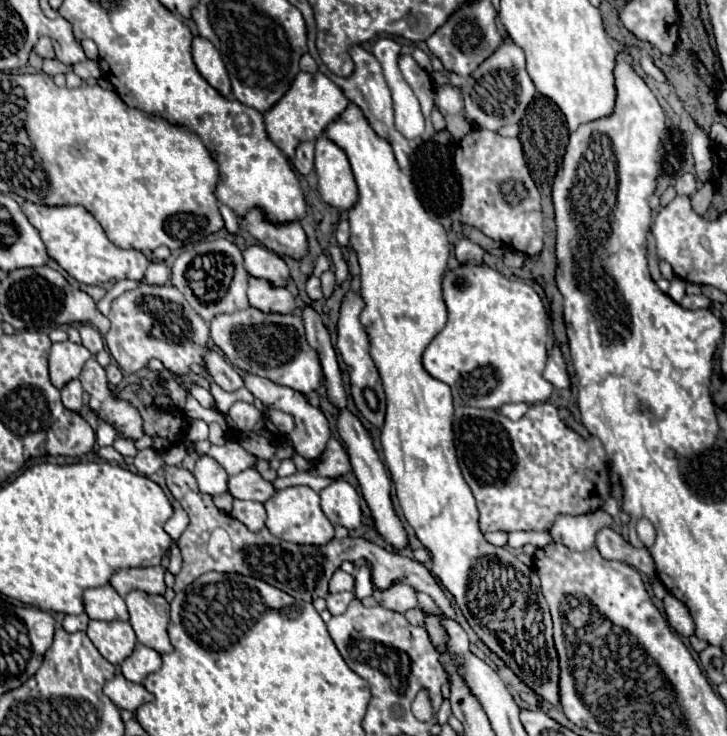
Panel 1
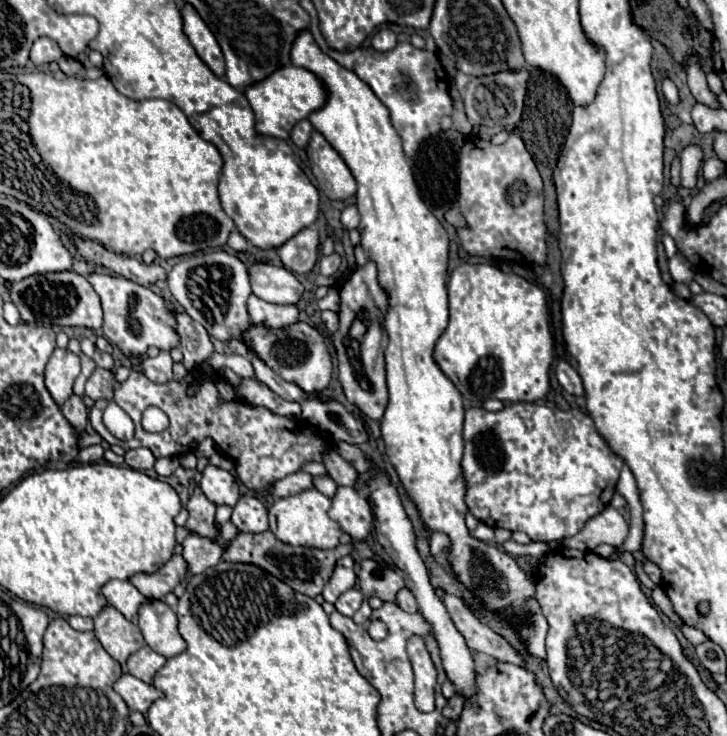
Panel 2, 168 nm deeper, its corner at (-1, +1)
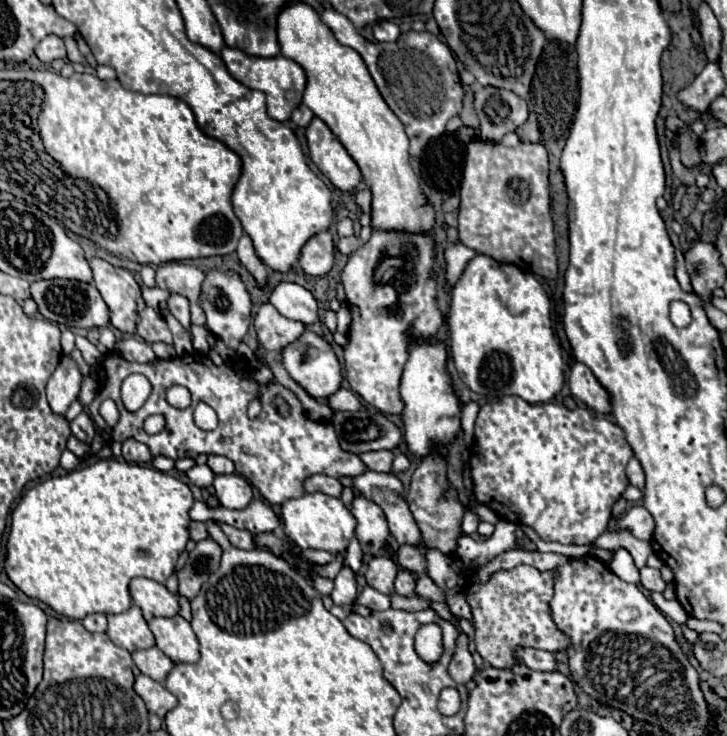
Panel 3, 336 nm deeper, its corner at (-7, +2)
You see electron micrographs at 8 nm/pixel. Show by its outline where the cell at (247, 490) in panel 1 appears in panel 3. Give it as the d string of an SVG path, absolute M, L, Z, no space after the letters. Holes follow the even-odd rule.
M314 474L314 476L308 476L304 480L304 490L306 492L322 492L322 494L338 498L342 484L336 478L330 478L330 476L324 476L324 474Z

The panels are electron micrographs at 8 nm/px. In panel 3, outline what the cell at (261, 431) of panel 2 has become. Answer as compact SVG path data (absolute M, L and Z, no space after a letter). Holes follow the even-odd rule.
M110 352L104 356L102 366L106 370L106 382L100 388L98 396L90 404L90 416L96 422L98 428L106 428L106 422L98 414L100 402L106 398L114 400L120 418L118 424L112 428L112 438L118 442L124 442L128 438L134 438L138 442L144 442L154 456L168 456L172 460L180 458L196 458L198 454L222 454L230 458L236 466L236 474L244 476L270 504L282 504L290 498L298 498L304 494L302 482L304 478L312 474L326 474L326 476L358 476L366 470L362 460L356 454L342 452L338 438L334 434L332 424L328 422L314 422L306 418L306 412L300 404L300 400L284 388L278 382L272 382L264 388L258 388L252 380L244 376L244 364L226 364L222 368L214 366L208 356L188 354L188 356L176 356L170 360L158 360L156 364L136 364L124 360L120 354ZM130 374L144 374L152 384L152 394L146 400L146 404L138 412L128 412L120 398L120 386L122 380ZM172 384L182 384L192 394L192 404L186 410L172 408L166 402L166 388ZM262 392L260 404L262 412L256 418L248 418L246 410L248 404L256 398L256 394ZM276 398L282 398L288 404L288 416L282 416L276 406ZM198 402L206 402L218 414L218 428L212 432L204 432L194 424L194 408ZM150 414L164 414L166 416L166 428L160 434L146 434L142 424Z

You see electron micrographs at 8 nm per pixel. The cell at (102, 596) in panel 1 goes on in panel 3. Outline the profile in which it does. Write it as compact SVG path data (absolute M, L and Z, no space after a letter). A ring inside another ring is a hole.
M134 578L130 580L130 596L132 604L142 610L146 620L154 616L174 616L178 614L178 596L170 594L164 584L158 584L148 578Z

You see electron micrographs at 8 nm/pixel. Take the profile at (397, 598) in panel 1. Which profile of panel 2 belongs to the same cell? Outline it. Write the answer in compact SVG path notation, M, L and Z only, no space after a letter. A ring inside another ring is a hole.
M372 559L364 560L360 567L358 584L367 599L376 595L382 601L394 601L396 593L404 587L402 575L392 567L384 567Z

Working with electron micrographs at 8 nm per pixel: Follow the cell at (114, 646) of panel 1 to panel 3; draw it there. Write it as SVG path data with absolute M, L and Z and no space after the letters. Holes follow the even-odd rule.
M132 606L130 610L120 614L108 614L106 634L116 646L128 652L146 650L154 646L154 634L150 632L146 620L142 618L138 606Z

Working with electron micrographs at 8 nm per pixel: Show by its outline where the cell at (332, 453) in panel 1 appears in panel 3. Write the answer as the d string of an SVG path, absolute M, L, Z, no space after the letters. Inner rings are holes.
M378 450L378 452L362 452L358 454L360 460L366 464L368 470L374 470L374 472L390 472L390 466L392 466L392 452L388 450Z

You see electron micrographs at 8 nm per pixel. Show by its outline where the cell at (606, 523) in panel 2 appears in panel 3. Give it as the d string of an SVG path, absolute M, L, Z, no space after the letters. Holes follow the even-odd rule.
M632 506L628 512L620 514L618 518L610 518L608 530L614 532L622 532L622 530L630 530L636 538L640 540L650 540L652 532L654 532L654 518L650 516L650 512L644 506Z

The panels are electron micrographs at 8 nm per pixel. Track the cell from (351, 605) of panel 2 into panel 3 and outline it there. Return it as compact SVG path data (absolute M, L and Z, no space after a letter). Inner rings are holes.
M366 586L354 600L356 604L368 606L370 610L388 610L390 608L390 598L386 594L380 594L378 590Z

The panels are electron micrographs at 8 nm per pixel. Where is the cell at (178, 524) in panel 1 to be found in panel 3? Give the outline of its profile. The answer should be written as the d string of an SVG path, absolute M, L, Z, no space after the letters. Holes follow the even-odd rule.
M254 498L246 508L242 510L228 510L228 508L208 508L204 500L194 502L190 508L190 518L196 522L208 522L208 520L218 520L226 522L238 530L248 530L252 534L260 532L274 532L280 526L278 516L270 508L268 502Z

